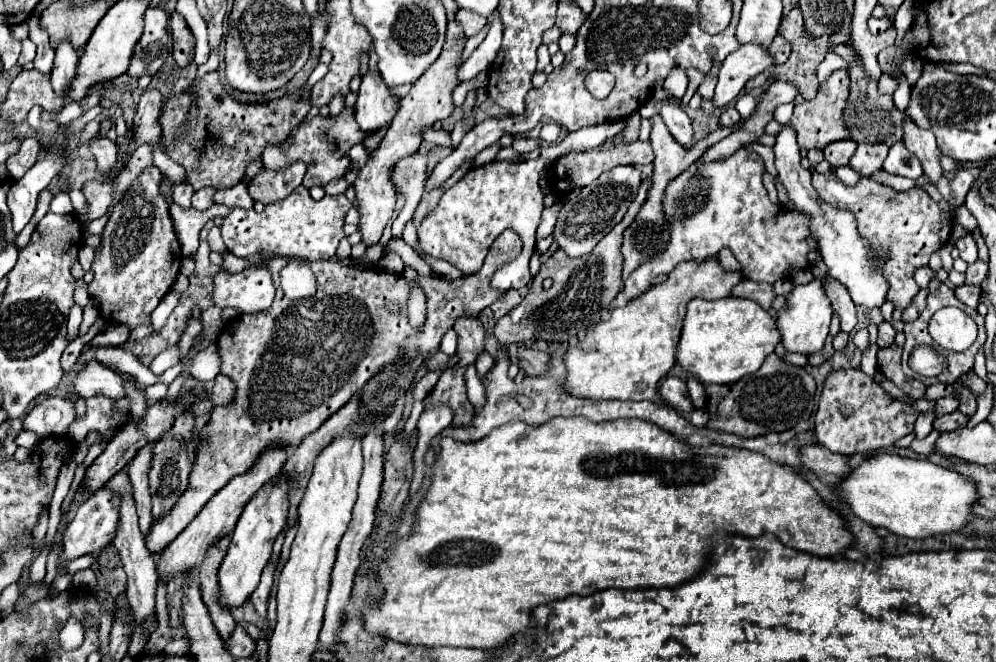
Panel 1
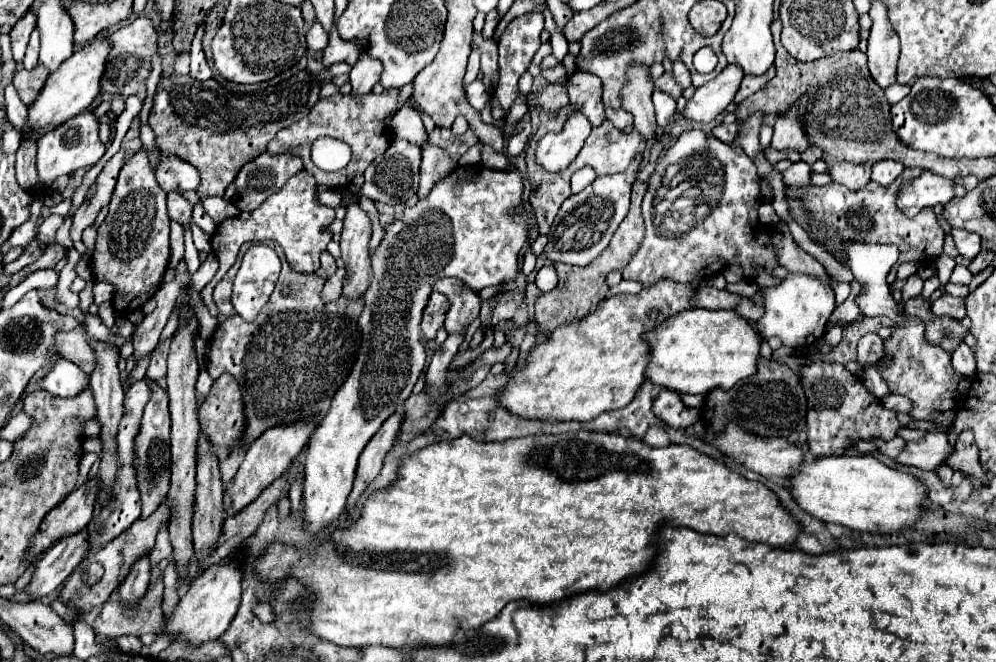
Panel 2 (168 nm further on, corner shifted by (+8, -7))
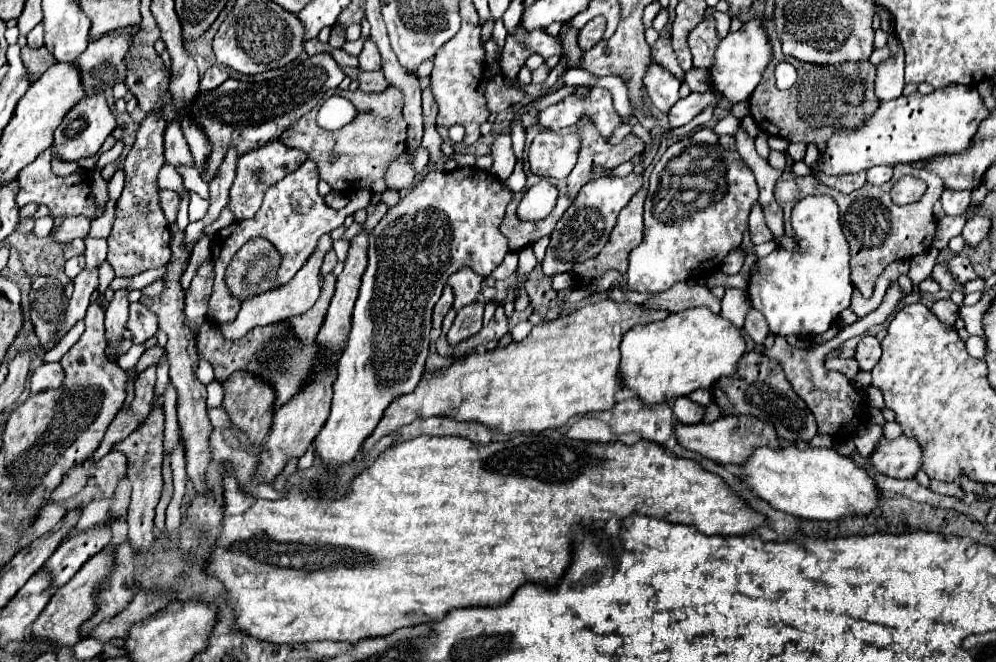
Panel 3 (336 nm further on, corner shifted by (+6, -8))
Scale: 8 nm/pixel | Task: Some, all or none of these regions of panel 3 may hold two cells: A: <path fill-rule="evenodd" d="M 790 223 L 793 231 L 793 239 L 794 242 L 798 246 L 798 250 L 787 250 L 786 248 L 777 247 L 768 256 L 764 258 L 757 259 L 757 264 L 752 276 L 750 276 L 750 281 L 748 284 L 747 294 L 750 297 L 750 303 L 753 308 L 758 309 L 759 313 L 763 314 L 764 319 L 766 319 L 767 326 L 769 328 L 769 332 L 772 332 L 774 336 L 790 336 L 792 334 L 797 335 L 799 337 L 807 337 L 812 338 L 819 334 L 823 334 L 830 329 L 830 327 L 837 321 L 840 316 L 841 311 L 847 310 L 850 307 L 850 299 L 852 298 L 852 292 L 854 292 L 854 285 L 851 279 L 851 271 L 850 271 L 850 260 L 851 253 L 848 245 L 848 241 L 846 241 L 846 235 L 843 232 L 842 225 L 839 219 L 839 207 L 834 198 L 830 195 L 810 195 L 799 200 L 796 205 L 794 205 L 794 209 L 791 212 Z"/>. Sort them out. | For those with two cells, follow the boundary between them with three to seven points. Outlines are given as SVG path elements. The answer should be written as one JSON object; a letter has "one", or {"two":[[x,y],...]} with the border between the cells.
{"A":"one"}

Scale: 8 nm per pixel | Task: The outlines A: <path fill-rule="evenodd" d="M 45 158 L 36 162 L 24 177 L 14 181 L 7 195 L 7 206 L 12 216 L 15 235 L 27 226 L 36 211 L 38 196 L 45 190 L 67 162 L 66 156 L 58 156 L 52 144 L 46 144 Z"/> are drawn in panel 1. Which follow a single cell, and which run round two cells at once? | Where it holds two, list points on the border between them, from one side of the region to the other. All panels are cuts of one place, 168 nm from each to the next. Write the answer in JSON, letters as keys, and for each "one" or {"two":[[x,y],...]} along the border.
{"A":"one"}

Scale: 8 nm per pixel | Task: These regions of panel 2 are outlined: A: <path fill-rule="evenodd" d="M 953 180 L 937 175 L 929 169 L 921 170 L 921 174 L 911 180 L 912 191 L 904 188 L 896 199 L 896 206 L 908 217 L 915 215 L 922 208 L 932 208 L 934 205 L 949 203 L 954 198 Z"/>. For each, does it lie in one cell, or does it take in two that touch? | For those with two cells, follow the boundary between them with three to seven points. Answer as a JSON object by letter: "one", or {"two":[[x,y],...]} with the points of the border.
{"A":"one"}

